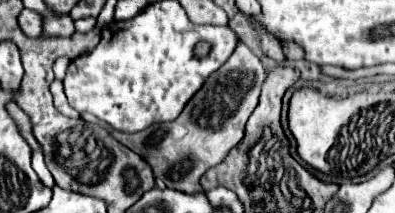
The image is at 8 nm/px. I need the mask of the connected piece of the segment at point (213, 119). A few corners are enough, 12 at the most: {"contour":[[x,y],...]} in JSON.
{"contour":[[238,40],[230,60],[172,122],[124,134],[70,108],[58,58],[54,106],[138,152],[168,188],[200,176],[242,140],[266,78]]}

